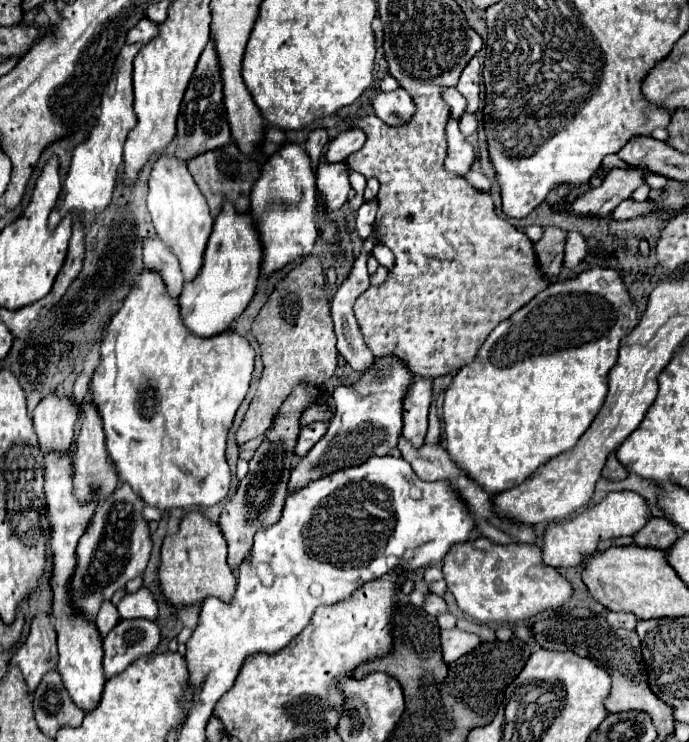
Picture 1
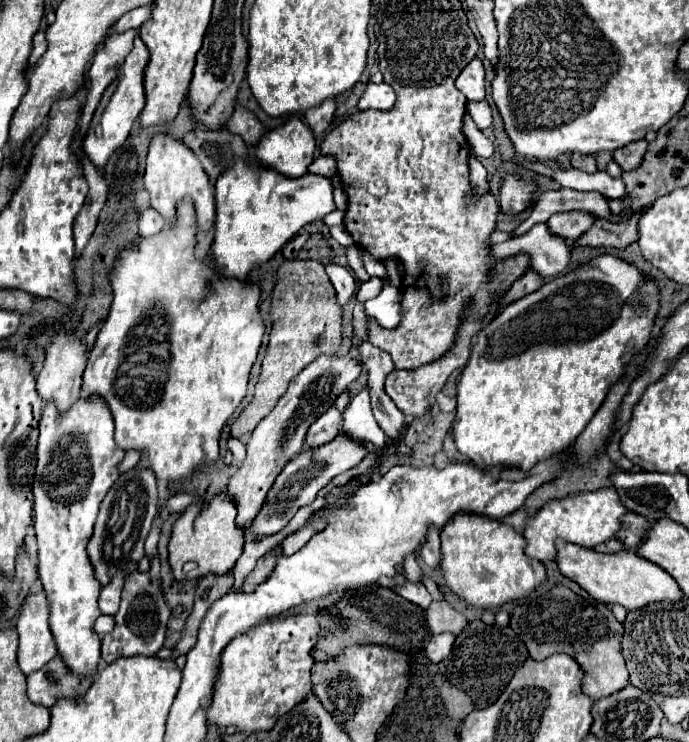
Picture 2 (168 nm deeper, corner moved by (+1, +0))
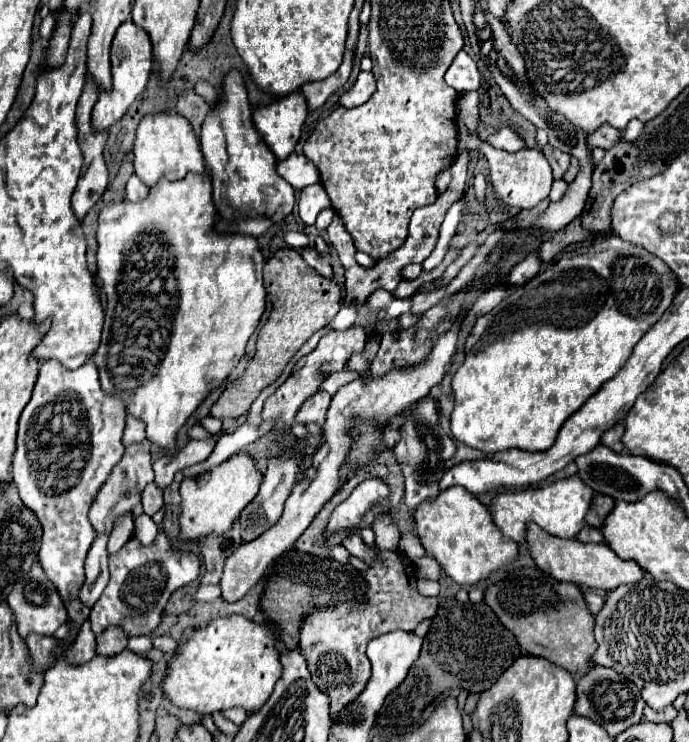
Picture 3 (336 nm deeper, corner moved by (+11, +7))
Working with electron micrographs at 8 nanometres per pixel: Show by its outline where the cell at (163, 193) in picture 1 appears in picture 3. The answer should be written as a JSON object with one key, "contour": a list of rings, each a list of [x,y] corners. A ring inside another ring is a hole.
{"contour":[[[159,113],[159,115],[147,115],[139,127],[137,127],[137,137],[135,137],[135,175],[151,189],[157,185],[161,177],[169,181],[177,181],[179,177],[185,177],[189,171],[193,173],[205,173],[205,161],[201,155],[199,141],[189,125],[181,115],[171,115],[171,113]]]}

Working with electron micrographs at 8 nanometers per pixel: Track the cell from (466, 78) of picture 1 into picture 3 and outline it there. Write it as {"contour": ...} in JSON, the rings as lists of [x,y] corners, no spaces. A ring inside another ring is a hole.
{"contour":[[[459,51],[459,55],[455,57],[455,61],[451,63],[451,67],[445,73],[445,81],[459,93],[473,91],[473,89],[481,87],[479,69],[477,69],[475,61],[465,51]]]}

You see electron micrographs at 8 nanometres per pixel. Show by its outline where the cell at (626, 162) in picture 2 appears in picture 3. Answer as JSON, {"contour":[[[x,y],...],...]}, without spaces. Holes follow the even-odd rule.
{"contour":[[[601,125],[601,129],[597,129],[597,133],[591,133],[587,137],[587,143],[589,147],[601,147],[601,149],[611,149],[615,147],[619,141],[621,141],[621,131],[613,129],[611,125]]]}

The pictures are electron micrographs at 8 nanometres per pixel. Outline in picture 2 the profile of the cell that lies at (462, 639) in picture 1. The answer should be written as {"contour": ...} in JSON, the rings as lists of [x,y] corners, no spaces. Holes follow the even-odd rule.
{"contour":[[[443,632],[443,634],[437,634],[437,636],[431,636],[429,642],[425,644],[425,656],[437,664],[443,660],[443,656],[447,656],[451,652],[451,646],[455,642],[455,636],[449,634],[449,632]]]}

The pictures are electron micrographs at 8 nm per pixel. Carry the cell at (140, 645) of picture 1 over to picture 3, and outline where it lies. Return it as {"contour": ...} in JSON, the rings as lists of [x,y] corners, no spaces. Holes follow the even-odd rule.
{"contour":[[[163,533],[157,535],[153,545],[143,547],[135,537],[131,537],[111,559],[109,559],[109,585],[105,587],[99,601],[91,607],[93,633],[101,635],[107,627],[121,627],[127,637],[153,633],[163,615],[171,593],[191,581],[201,573],[199,559],[193,553],[183,553],[183,545],[171,543]],[[151,583],[151,585],[149,585]],[[147,599],[153,601],[147,601]]]}

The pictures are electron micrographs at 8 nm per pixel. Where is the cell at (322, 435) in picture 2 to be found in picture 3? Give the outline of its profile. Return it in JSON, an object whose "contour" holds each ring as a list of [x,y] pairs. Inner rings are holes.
{"contour":[[[325,391],[315,393],[313,397],[309,397],[309,401],[305,401],[305,405],[301,405],[295,421],[301,425],[309,425],[309,423],[323,425],[327,409],[329,409],[329,401],[331,401],[329,393],[325,393]]]}

